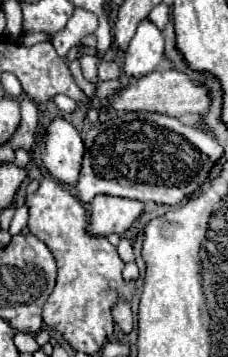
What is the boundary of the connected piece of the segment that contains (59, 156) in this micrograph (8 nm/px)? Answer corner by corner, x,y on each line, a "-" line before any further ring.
54,119
48,127
46,147
42,153
42,163
48,173
56,181
74,187
80,179
82,155
84,143
80,133
66,119

